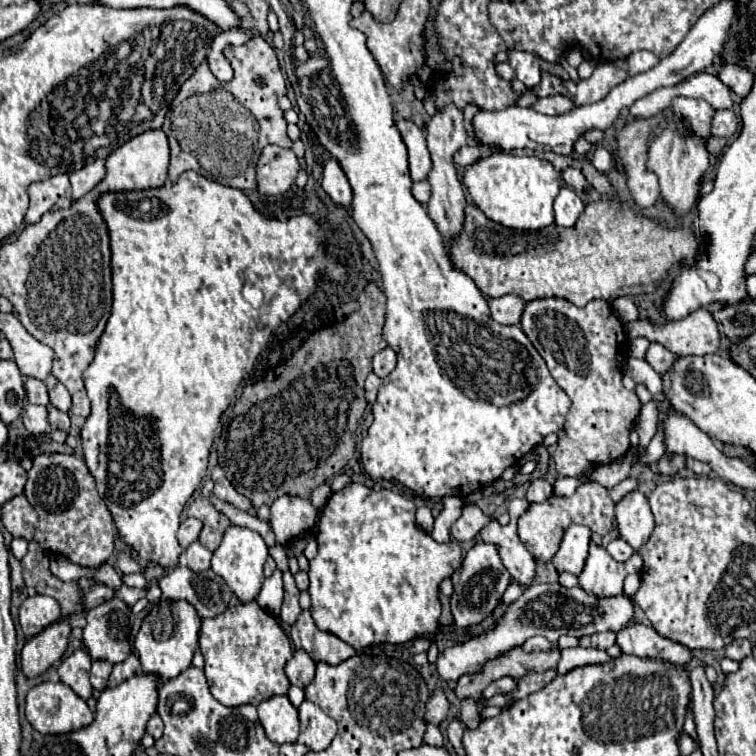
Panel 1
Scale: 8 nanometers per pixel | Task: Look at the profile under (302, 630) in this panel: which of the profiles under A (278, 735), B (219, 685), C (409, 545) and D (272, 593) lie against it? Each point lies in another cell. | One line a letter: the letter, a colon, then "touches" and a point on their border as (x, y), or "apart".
A: apart
B: touches (289, 640)
C: touches (331, 632)
D: apart

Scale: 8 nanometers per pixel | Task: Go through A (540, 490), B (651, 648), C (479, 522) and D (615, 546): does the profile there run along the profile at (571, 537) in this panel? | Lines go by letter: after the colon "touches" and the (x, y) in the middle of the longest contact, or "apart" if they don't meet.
A: apart
B: apart
C: apart
D: apart

